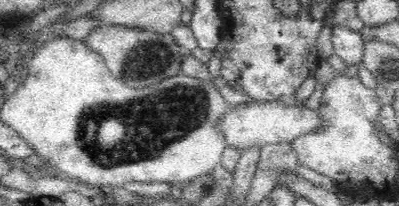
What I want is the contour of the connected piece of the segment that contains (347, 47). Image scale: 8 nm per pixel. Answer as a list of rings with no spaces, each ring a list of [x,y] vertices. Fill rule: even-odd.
[[[335,25],[331,31],[333,53],[348,66],[361,65],[364,57],[364,40],[359,31]]]

